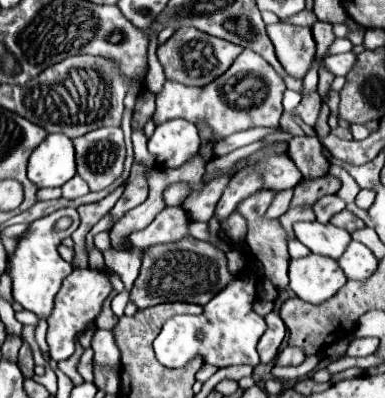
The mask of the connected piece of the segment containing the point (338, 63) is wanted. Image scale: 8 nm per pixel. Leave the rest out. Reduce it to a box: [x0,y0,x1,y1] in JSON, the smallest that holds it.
[323,51,355,75]

